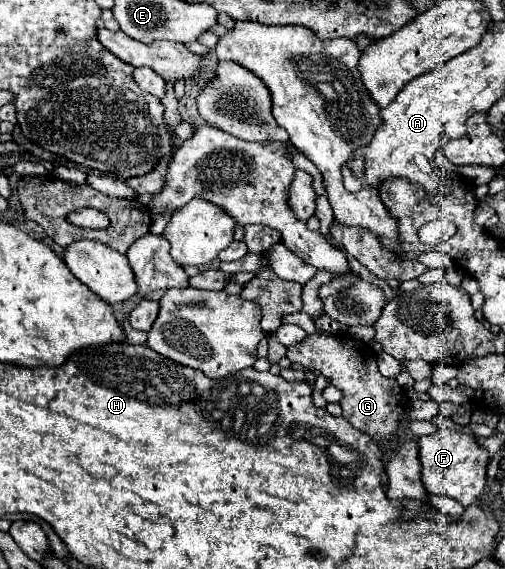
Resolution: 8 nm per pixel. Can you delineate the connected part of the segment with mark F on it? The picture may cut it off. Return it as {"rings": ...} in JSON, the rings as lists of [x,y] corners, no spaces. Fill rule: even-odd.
{"rings":[[[437,430],[435,434],[421,436],[419,440],[419,460],[421,460],[421,480],[427,492],[449,496],[457,502],[463,504],[463,508],[471,506],[473,502],[479,500],[487,478],[487,464],[489,464],[489,454],[485,448],[477,444],[477,440],[469,434],[453,432],[453,430]]]}

